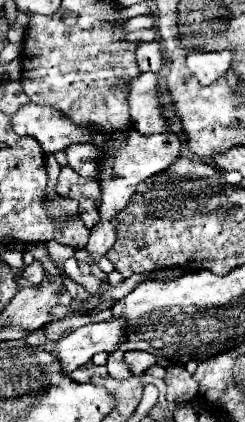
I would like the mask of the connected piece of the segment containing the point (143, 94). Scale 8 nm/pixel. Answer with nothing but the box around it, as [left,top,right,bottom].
[126,72,166,134]

